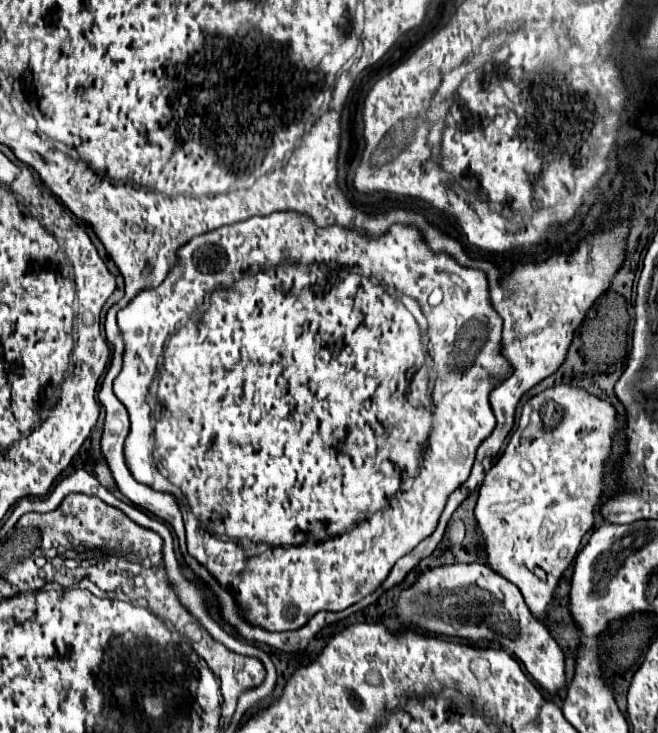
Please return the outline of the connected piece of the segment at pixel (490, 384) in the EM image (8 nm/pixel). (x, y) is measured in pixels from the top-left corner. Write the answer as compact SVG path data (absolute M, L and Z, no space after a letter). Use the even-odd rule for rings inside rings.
M273 212L273 214L269 214L269 216L253 216L253 218L243 220L243 222L239 222L239 224L221 226L221 228L217 228L217 230L213 230L213 232L207 232L207 234L201 234L201 236L193 236L189 242L185 242L185 244L177 250L177 264L169 270L167 278L165 278L159 286L155 286L155 288L145 288L145 290L141 290L141 294L137 294L123 310L117 312L117 322L121 324L121 332L123 332L123 338L125 338L125 356L123 356L123 370L121 370L121 374L119 374L119 376L115 378L115 382L113 382L113 392L115 392L115 396L123 402L123 406L127 408L127 412L129 412L129 416L131 416L131 432L129 432L129 436L127 436L127 440L125 440L125 462L127 462L127 468L129 468L129 472L133 474L133 478L135 478L137 482L141 482L141 484L145 484L145 486L149 486L149 488L153 488L153 490L165 490L163 482L165 482L165 478L167 478L171 484L175 484L175 486L181 490L181 494L185 496L185 500L187 500L187 504L189 504L189 510L195 514L195 518L199 520L199 524L201 524L203 528L207 528L209 532L213 532L213 534L217 534L217 536L231 538L231 540L221 540L221 538L209 534L207 530L201 530L201 526L197 526L197 520L193 518L193 514L189 514L189 510L186 510L186 506L183 506L183 519L185 526L187 526L187 552L189 552L201 566L205 566L205 568L209 570L209 574L213 574L213 578L217 578L217 582L219 582L223 588L227 588L227 590L233 592L233 596L235 596L235 600L237 600L237 604L239 604L239 608L241 608L241 612L243 612L243 618L245 618L251 626L259 626L259 628L269 630L269 632L299 630L301 626L305 626L305 622L309 622L309 618L313 618L313 616L315 616L317 612L321 612L321 610L339 612L339 610L345 610L345 608L349 608L351 604L359 602L361 598L373 594L373 590L377 590L377 588L381 586L381 582L387 578L387 574L391 572L393 564L395 564L399 558L403 558L405 554L409 554L409 552L413 550L413 546L417 546L417 542L425 540L429 534L435 532L437 522L439 522L439 516L441 516L441 512L443 512L443 508L445 508L445 504L447 504L449 494L451 494L453 490L457 490L457 488L469 478L471 466L473 466L473 462L475 462L475 452L477 452L479 444L493 432L493 428L495 428L495 424L497 424L495 414L493 414L491 404L489 404L489 394L491 394L491 390L493 390L497 384L501 384L505 378L509 378L509 376L513 374L513 366L511 366L511 364L503 358L503 354L501 354L501 328L503 328L503 320L501 320L501 316L495 312L495 308L491 306L491 300L489 300L489 282L487 282L485 272L475 270L475 268L465 268L465 266L461 266L455 258L451 258L451 256L445 254L445 252L433 252L433 250L427 246L427 242L425 242L425 238L423 238L421 230L419 230L415 224L393 224L393 226L389 226L389 230L387 230L385 234L381 234L381 236L377 236L377 238L367 236L365 230L359 230L359 228L357 228L357 230L347 230L347 228L343 228L343 226L319 228L319 226L315 226L315 222L313 222L311 216L307 216L307 214L297 214L297 212ZM329 260L335 260L335 262L339 262L339 264L343 264L343 266L329 266ZM347 266L349 266L349 268L357 266L357 268L361 270L361 274L349 272ZM363 274L373 274L373 276L381 278L381 282L387 284L391 292L397 290L397 292L403 292L403 294L415 298L415 300L421 304L423 314L425 314L427 318L431 318L431 358L435 360L435 366L437 366L437 372L439 372L439 376L437 376L437 380L435 380L435 398L431 398L431 390L429 390L427 344L425 344L423 332L419 330L419 324L415 322L413 314L403 306L403 302L401 302L399 298L391 296L391 294L385 290L385 286L383 286L377 278L373 278L373 276L363 276ZM207 296L211 298L211 302L213 302L211 306L213 306L213 308L203 310L203 304L205 304L205 298L207 298ZM153 378L157 378L157 382L159 382L159 386L157 386L157 398L159 398L159 402L157 402L157 410L153 412L153 418L155 418L155 452L153 452L153 422L151 422L151 410L149 410L149 404L147 404L149 384L153 382ZM153 462L155 462L157 472L161 472L165 478L161 478L161 474L157 474L157 472L153 470ZM413 478L415 478L413 488L405 494L405 498L395 498L397 494L403 494L401 490L405 490L405 484L409 486L409 482L411 482ZM245 538L251 540L251 542L263 542L263 544L267 544L269 548L267 548L261 556L247 556L247 554L243 552L243 548L241 548L237 542L233 542L233 540L245 540Z

